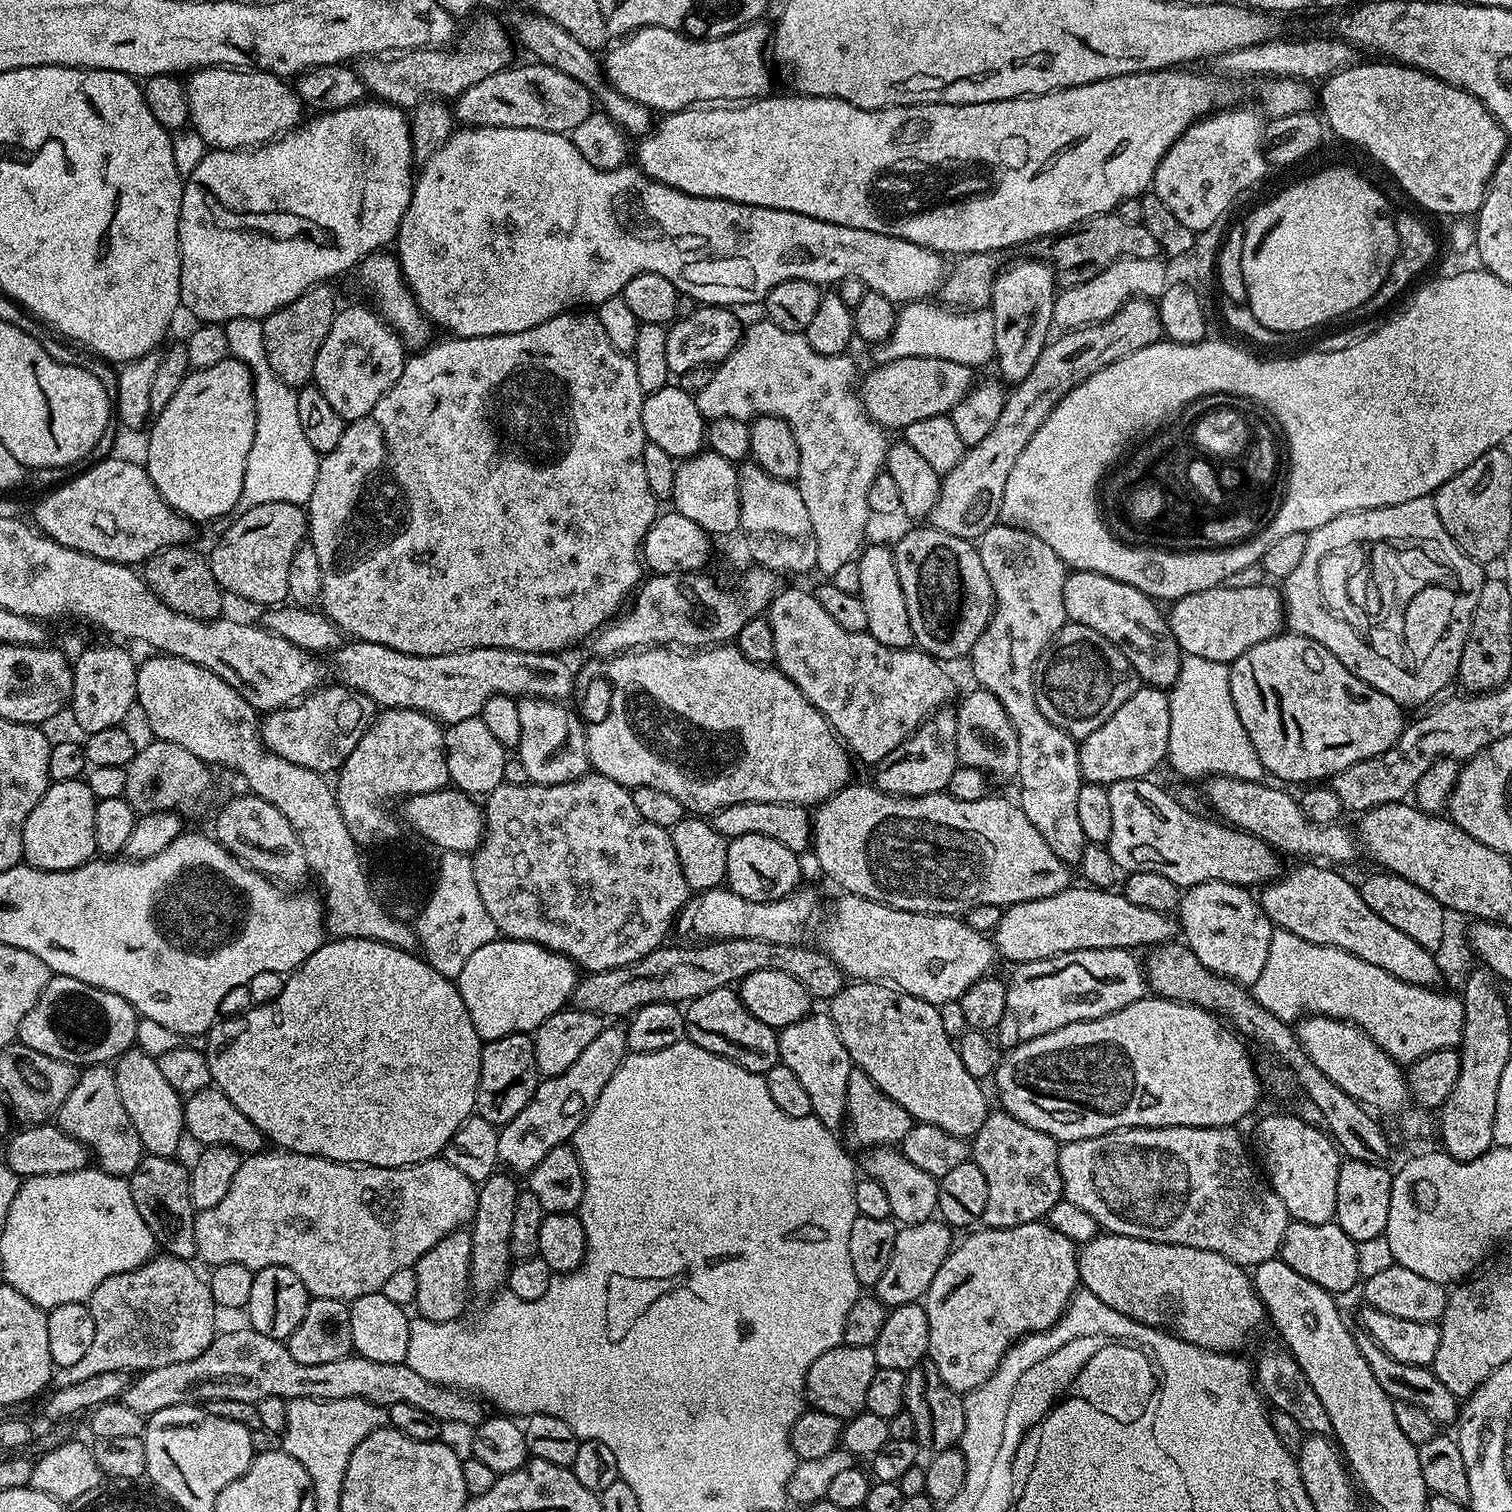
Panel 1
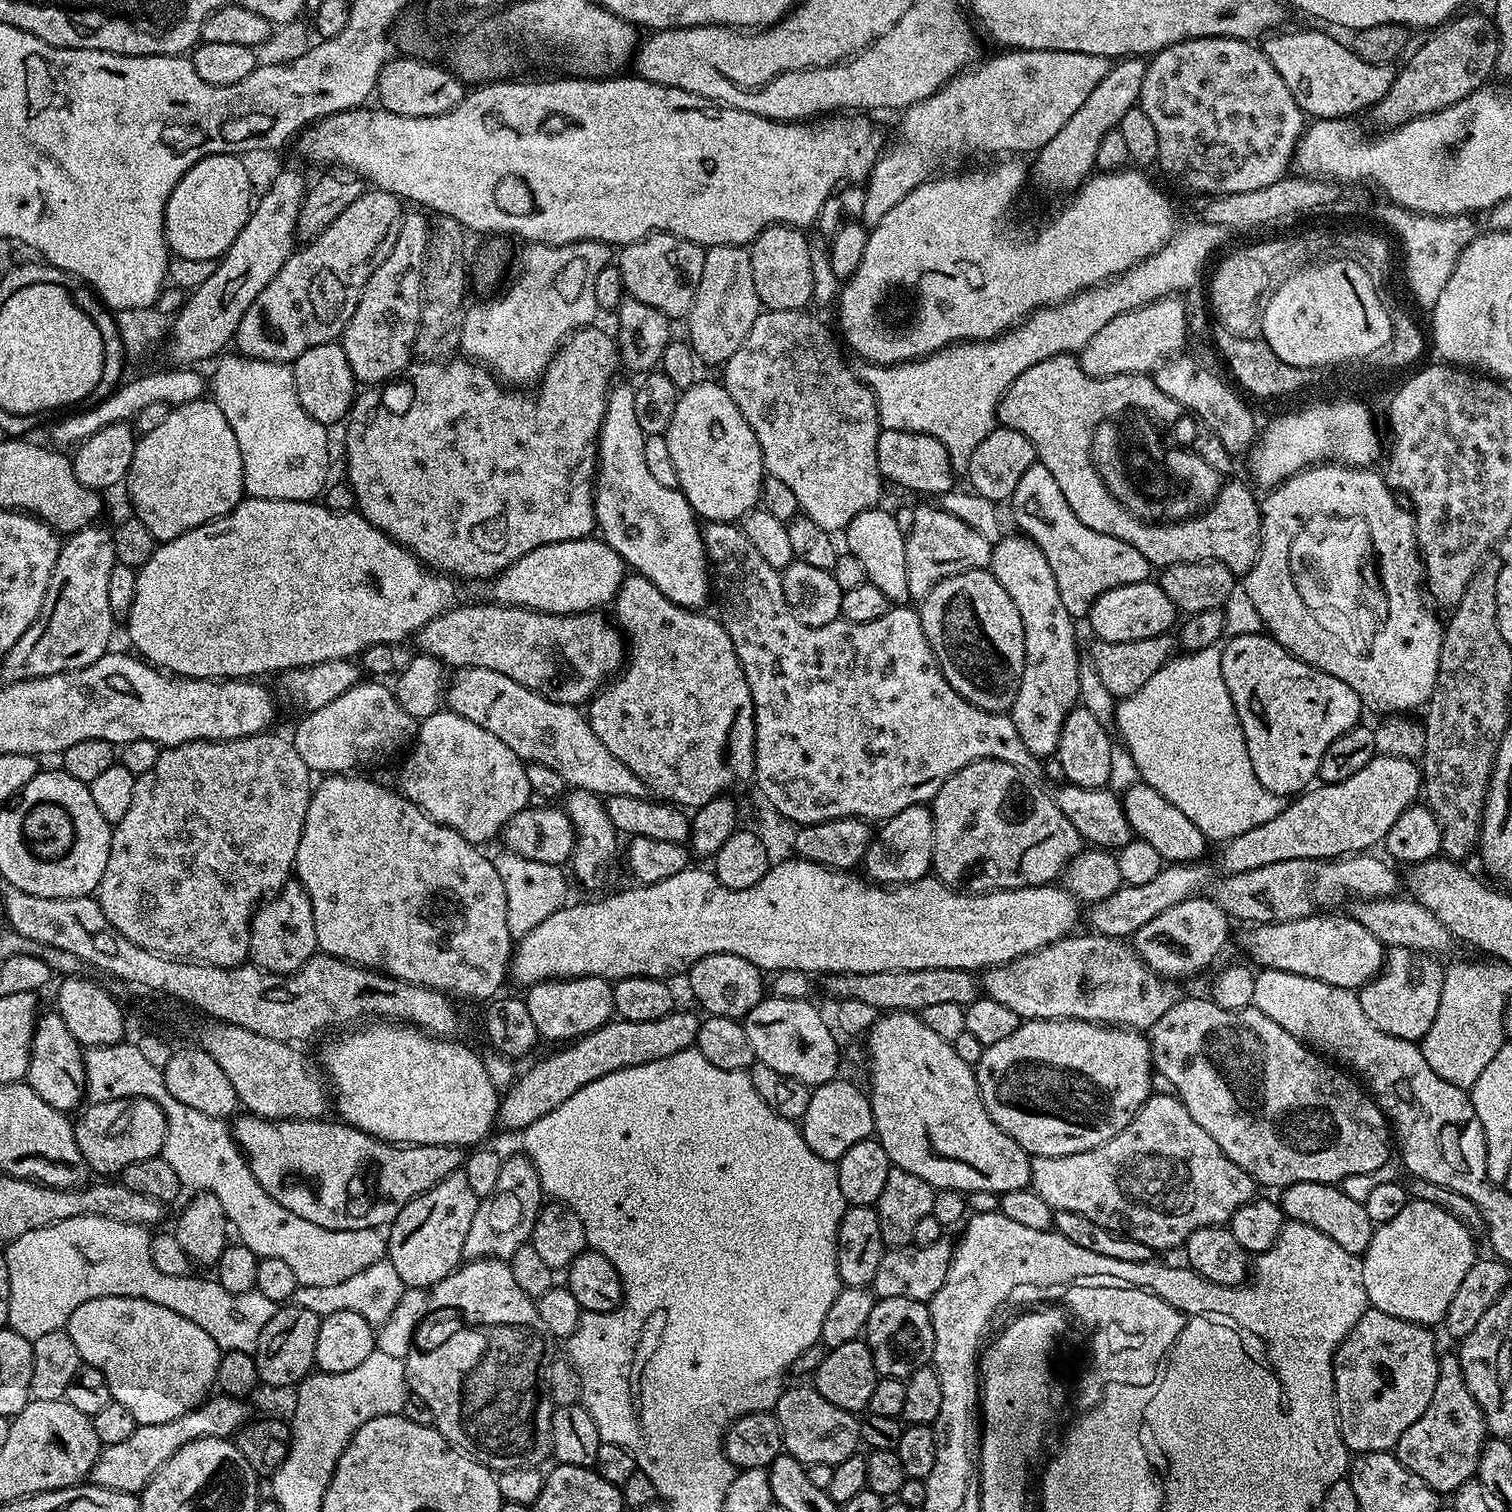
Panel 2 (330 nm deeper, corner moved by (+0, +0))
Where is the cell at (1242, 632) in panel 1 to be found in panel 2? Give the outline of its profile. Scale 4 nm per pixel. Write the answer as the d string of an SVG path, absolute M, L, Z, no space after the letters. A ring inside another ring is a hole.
M1146 579L1130 586L1106 590L1106 594L1102 594L1092 603L1086 623L1092 627L1093 637L1096 640L1134 642L1142 638L1154 638L1171 633L1177 623L1176 616L1178 617L1177 608L1170 602L1170 598L1166 598L1159 583Z

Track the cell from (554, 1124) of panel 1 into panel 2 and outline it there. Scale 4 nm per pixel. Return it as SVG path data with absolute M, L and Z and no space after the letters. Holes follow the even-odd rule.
M526 1154L519 1155L509 1155L505 1159L494 1190L476 1205L474 1222L470 1222L470 1234L466 1234L464 1243L464 1254L468 1260L508 1260L518 1246L531 1241L534 1222L542 1207L542 1189L532 1159Z

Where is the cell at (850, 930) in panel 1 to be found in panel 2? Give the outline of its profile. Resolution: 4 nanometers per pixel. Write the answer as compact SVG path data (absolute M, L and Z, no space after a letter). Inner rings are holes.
M1069 934L1058 942L1019 956L1009 964L998 964L983 973L983 991L994 1002L1002 1002L1002 1006L1010 1006L1014 1014L1024 1020L1088 1020L1092 1024L1107 1024L1133 1030L1151 1030L1174 1006L1178 999L1175 983L1161 978L1145 964L1144 959L1136 953L1131 943L1115 936L1076 936Z

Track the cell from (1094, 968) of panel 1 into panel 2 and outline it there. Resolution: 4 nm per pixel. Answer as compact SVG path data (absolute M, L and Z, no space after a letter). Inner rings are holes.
M1207 895L1191 896L1188 900L1178 902L1178 906L1170 906L1170 910L1162 910L1158 918L1150 918L1142 930L1134 937L1136 953L1144 959L1145 964L1161 978L1176 978L1172 976L1192 976L1200 972L1220 951L1228 940L1228 924L1230 917L1218 907Z

